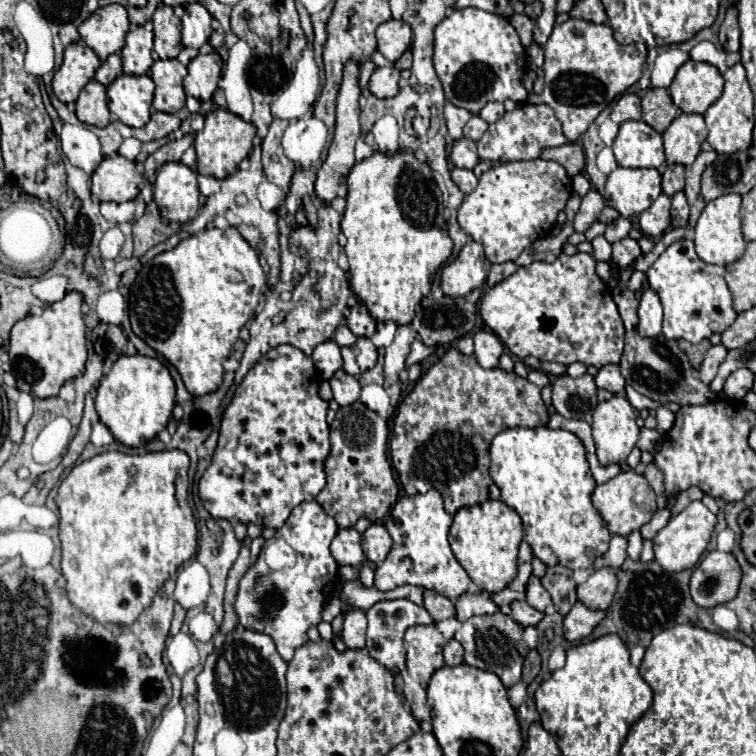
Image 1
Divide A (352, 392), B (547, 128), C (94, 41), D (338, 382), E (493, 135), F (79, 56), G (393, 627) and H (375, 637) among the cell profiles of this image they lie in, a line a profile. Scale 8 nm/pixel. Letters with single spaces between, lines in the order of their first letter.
A D
B E
C
F
G H

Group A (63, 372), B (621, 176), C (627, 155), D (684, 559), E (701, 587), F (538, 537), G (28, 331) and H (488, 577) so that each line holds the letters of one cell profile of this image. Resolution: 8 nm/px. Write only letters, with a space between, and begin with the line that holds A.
A G
B
C
D
E
F
H

